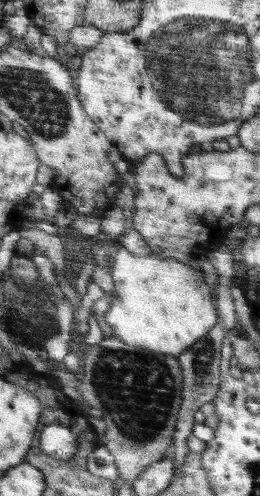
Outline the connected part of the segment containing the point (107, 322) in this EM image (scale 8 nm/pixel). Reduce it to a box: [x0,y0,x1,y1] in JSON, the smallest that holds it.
[101,244,218,356]

